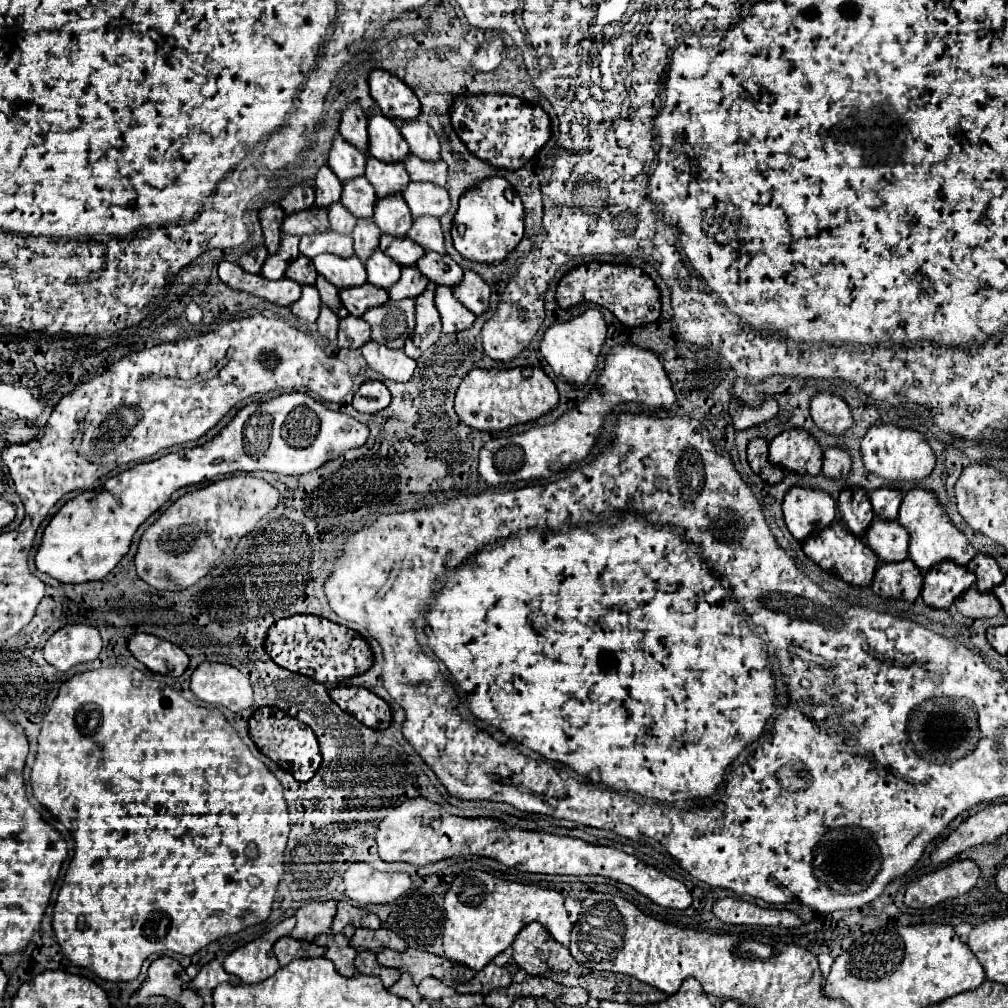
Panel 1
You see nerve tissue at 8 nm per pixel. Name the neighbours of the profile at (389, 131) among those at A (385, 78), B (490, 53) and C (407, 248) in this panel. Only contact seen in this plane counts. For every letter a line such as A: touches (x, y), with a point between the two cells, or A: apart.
A: touches (387, 116)
B: apart
C: apart

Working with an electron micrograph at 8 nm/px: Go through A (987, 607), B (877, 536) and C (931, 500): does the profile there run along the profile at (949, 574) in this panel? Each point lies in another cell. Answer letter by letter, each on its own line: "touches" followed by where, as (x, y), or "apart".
A: touches (961, 592)
B: apart
C: touches (943, 560)

